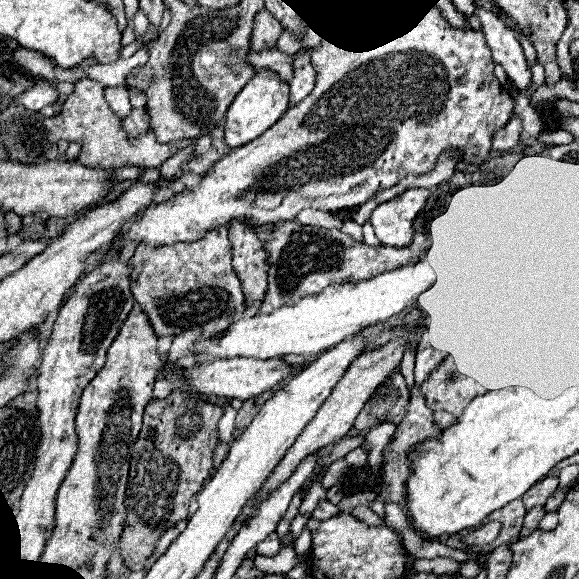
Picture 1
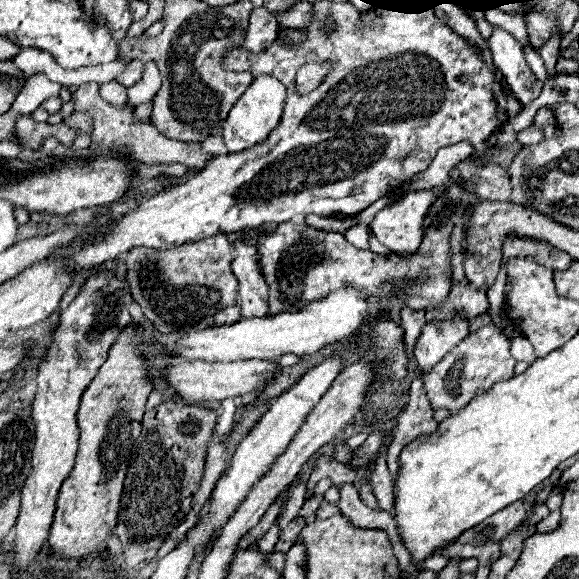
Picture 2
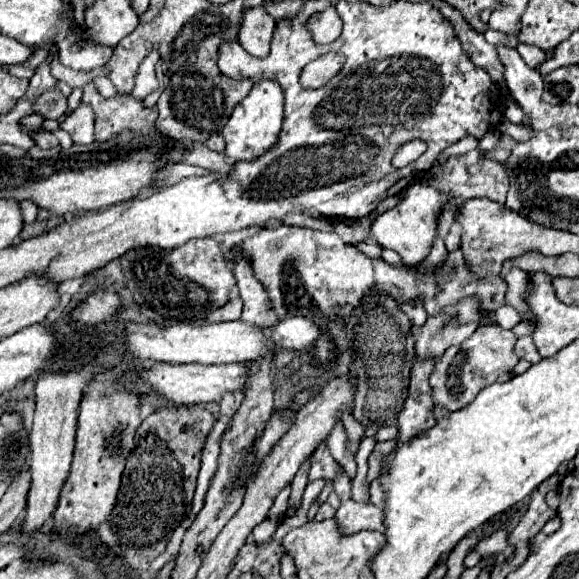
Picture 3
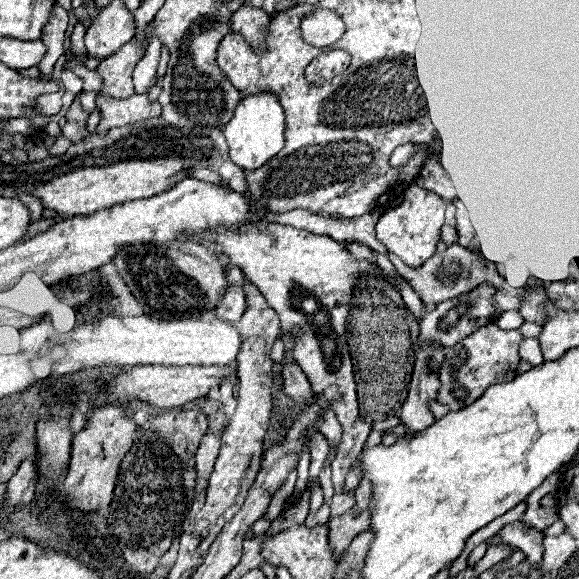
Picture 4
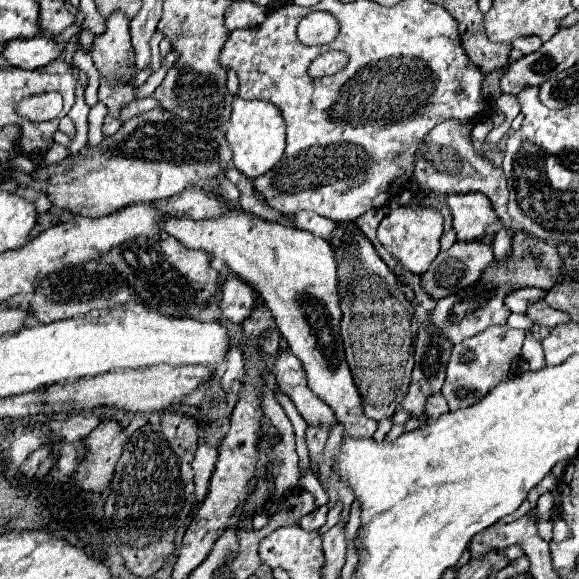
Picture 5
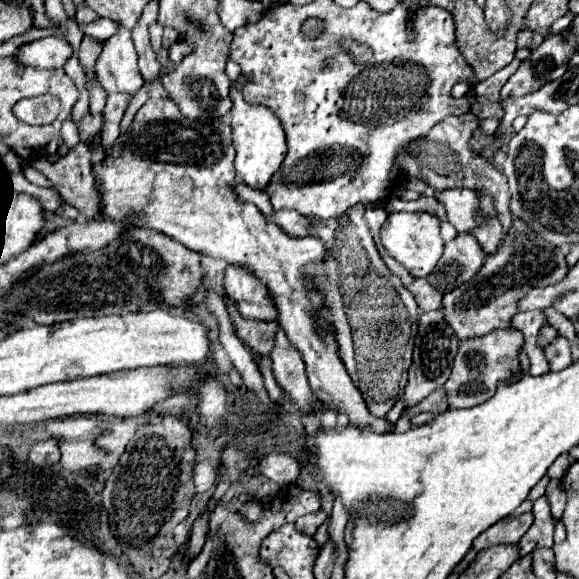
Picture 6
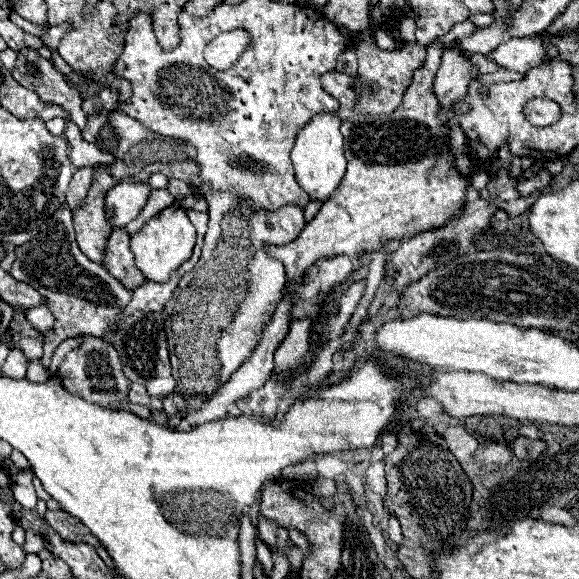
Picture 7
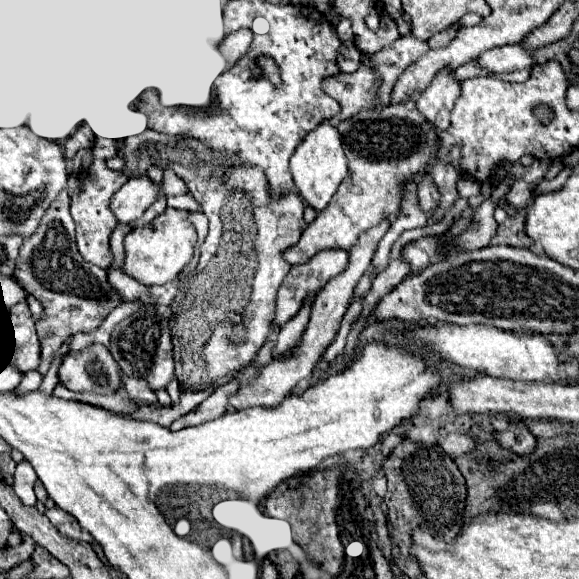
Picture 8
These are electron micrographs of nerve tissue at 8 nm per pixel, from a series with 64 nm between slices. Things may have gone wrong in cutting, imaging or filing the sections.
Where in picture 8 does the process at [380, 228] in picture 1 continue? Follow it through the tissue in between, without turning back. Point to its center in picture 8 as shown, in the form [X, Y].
[153, 255]

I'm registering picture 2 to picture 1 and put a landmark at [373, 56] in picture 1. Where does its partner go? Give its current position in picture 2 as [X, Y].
[373, 56]

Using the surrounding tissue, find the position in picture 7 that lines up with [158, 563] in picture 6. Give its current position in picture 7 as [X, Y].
[420, 563]

